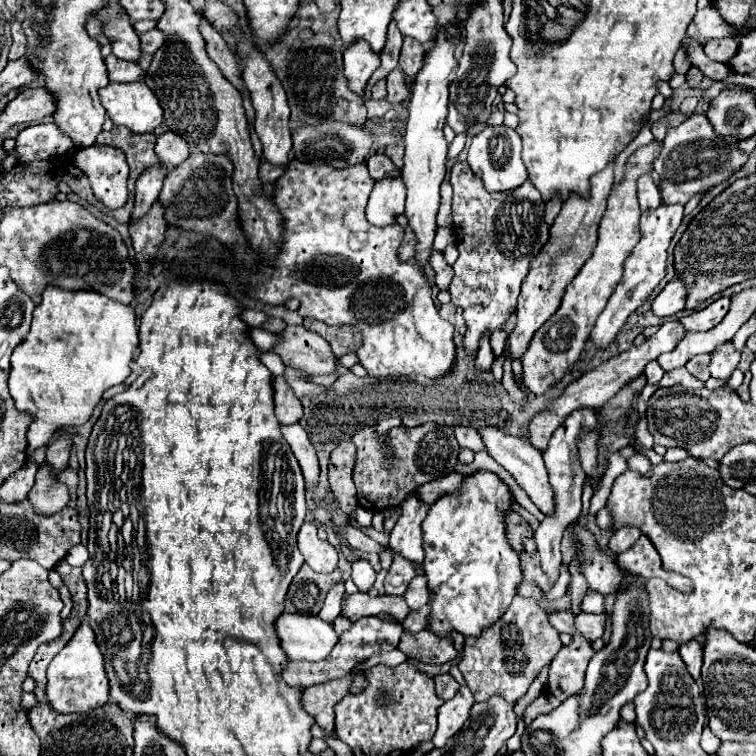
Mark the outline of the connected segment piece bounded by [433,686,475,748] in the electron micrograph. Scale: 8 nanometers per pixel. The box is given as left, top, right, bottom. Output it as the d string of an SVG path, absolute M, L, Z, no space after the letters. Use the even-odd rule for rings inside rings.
M463 686L463 688L459 688L459 692L455 694L453 700L447 700L439 708L439 726L433 736L435 748L445 746L445 742L463 728L465 720L469 718L469 710L471 710L473 702L475 700L473 700L471 690L467 686Z

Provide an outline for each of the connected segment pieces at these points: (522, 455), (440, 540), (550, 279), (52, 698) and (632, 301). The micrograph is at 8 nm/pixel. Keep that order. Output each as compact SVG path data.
M481 426L481 428L477 428L477 432L479 432L479 436L481 436L481 440L483 440L489 456L515 478L515 482L527 492L527 496L531 498L531 502L545 516L553 516L555 514L555 496L553 496L551 484L549 484L549 474L547 474L547 468L545 468L541 452L537 452L535 448L531 448L525 440L521 440L517 436L505 434L497 426Z
M475 470L467 478L463 478L461 488L453 494L445 494L437 498L427 518L423 520L423 570L429 582L429 604L431 614L427 616L427 630L439 638L447 638L453 632L461 636L481 636L481 632L495 624L495 620L505 614L511 600L517 596L517 588L521 584L521 568L519 568L519 554L511 548L505 536L505 514L513 510L515 496L507 482L503 482L491 470Z
M613 162L601 174L595 174L591 178L591 198L585 200L579 196L571 196L563 204L559 216L555 218L555 222L549 230L549 240L547 240L545 248L541 248L541 252L533 258L529 274L525 276L523 286L521 286L519 304L515 310L517 326L509 336L509 354L513 360L523 356L523 352L529 346L529 340L537 332L537 328L541 328L557 312L567 284L579 274L579 270L591 256L591 252L595 248L595 240L597 240L599 220L605 212L611 186L613 186Z
M81 622L75 630L73 638L65 644L65 648L51 660L47 668L47 686L45 696L49 706L61 714L73 712L89 712L93 708L101 708L109 700L109 680L103 666L103 654L97 648L95 634L89 628L89 622Z
M663 204L655 210L641 214L641 240L633 248L629 258L625 260L623 278L617 284L617 288L613 290L605 310L599 314L597 324L591 332L591 338L599 348L605 348L613 342L615 334L625 324L629 314L633 314L653 294L653 290L659 286L659 282L665 278L665 274L667 274L667 270L665 270L667 268L667 248L669 248L669 242L671 242L675 230L679 228L681 220L683 220L683 206L681 204L671 204L671 206Z

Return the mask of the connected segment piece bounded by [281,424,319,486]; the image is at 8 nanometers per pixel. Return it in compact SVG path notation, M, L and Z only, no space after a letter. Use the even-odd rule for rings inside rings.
M281 424L281 434L289 442L291 452L295 454L295 458L303 470L307 486L315 486L317 478L319 478L319 464L317 464L317 456L315 456L313 444L309 442L307 432L299 424L285 424L285 426Z

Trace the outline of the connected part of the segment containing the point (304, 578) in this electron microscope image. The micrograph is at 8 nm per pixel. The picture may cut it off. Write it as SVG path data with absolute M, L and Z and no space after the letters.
M303 564L289 588L285 612L319 614L327 592L339 578L341 570L335 570L331 574L317 574L307 564Z

